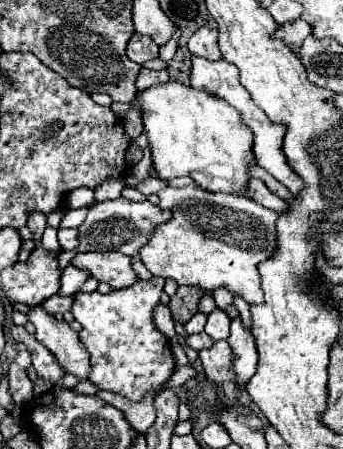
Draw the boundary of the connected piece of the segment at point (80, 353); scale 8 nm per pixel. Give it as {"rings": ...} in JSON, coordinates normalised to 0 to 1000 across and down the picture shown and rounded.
{"rings":[[[117,679],[87,684],[82,715],[105,728],[105,755],[169,795],[192,831],[216,831],[222,840],[251,849],[257,782],[233,764],[227,742],[192,715],[169,715],[157,702],[134,697]]]}

